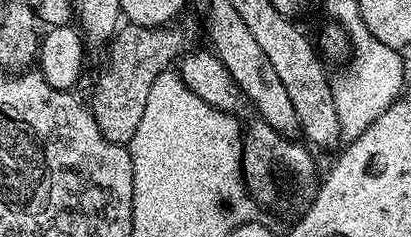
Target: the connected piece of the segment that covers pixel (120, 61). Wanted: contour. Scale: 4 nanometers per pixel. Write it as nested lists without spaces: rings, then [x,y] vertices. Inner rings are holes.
[[[127,24],[124,27],[124,30],[116,32],[111,42],[108,62],[95,82],[89,101],[89,109],[105,140],[120,144],[130,143],[133,132],[137,132],[137,124],[141,124],[141,116],[145,113],[145,100],[149,100],[151,95],[153,80],[157,80],[157,76],[170,67],[167,65],[171,61],[174,63],[188,49],[187,38],[178,30],[178,25],[149,27]]]

